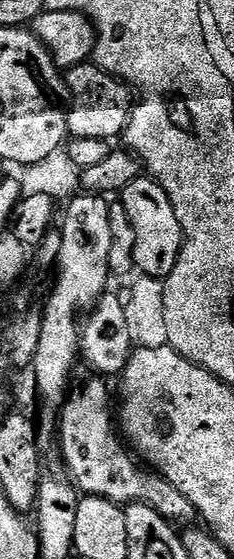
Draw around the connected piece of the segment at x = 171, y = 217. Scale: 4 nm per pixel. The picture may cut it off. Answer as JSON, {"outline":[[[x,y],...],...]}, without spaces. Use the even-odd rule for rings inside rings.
{"outline":[[[140,174],[136,180],[129,182],[129,186],[125,186],[121,202],[125,206],[125,214],[129,214],[129,222],[133,222],[133,234],[137,238],[137,242],[133,242],[134,267],[149,278],[167,280],[169,274],[173,274],[173,266],[177,266],[177,258],[181,258],[183,249],[181,222],[177,222],[177,210],[173,210],[169,194],[165,194],[156,180]]]}

